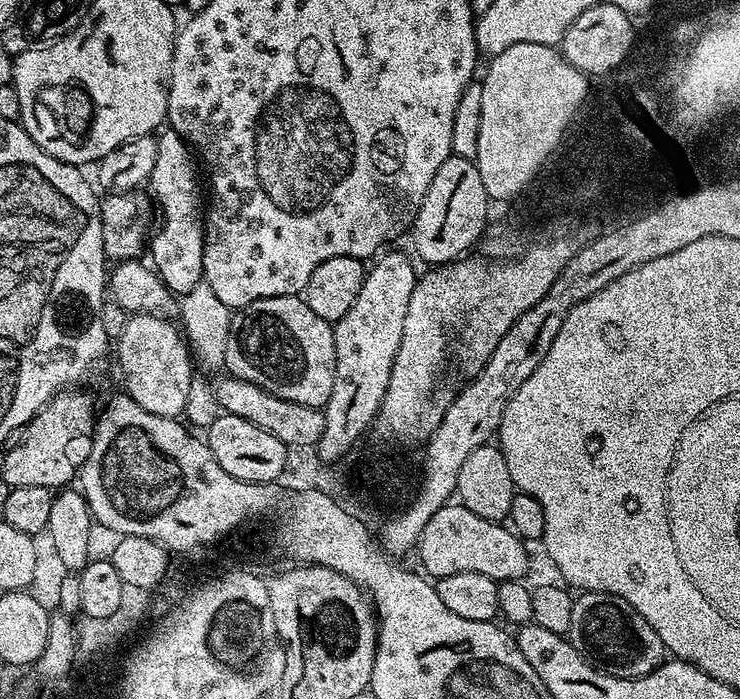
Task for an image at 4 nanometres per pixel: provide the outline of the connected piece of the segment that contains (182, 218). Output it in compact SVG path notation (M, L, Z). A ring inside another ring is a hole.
M164 131L156 136L158 159L154 162L150 181L151 195L158 205L158 223L150 236L150 252L152 248L150 264L160 276L160 281L168 287L169 292L183 294L198 286L204 279L202 254L206 200L205 197L200 197L202 176L196 173L198 160L193 149L176 132Z

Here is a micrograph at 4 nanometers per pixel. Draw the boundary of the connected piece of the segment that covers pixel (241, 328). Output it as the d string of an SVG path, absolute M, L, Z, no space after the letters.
M275 296L250 302L250 306L237 311L232 317L230 334L226 338L224 368L239 380L254 382L254 386L278 398L286 398L302 406L323 409L334 386L336 355L332 330L333 325L327 320L318 318L318 314L314 314L314 310L310 310L308 303L300 296Z

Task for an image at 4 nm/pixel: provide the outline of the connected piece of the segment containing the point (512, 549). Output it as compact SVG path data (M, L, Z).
M449 502L434 513L422 530L418 541L419 567L432 578L473 572L486 574L486 578L497 582L520 580L528 572L528 552L524 548L527 548L525 541L511 527L478 518L474 510L459 502Z

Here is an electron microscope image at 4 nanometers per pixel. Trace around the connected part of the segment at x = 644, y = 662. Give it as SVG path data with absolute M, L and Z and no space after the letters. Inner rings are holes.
M581 591L574 599L574 610L570 614L570 630L566 639L582 653L589 664L596 665L600 671L636 680L650 674L666 659L666 649L662 638L654 634L654 626L630 602L609 592Z

